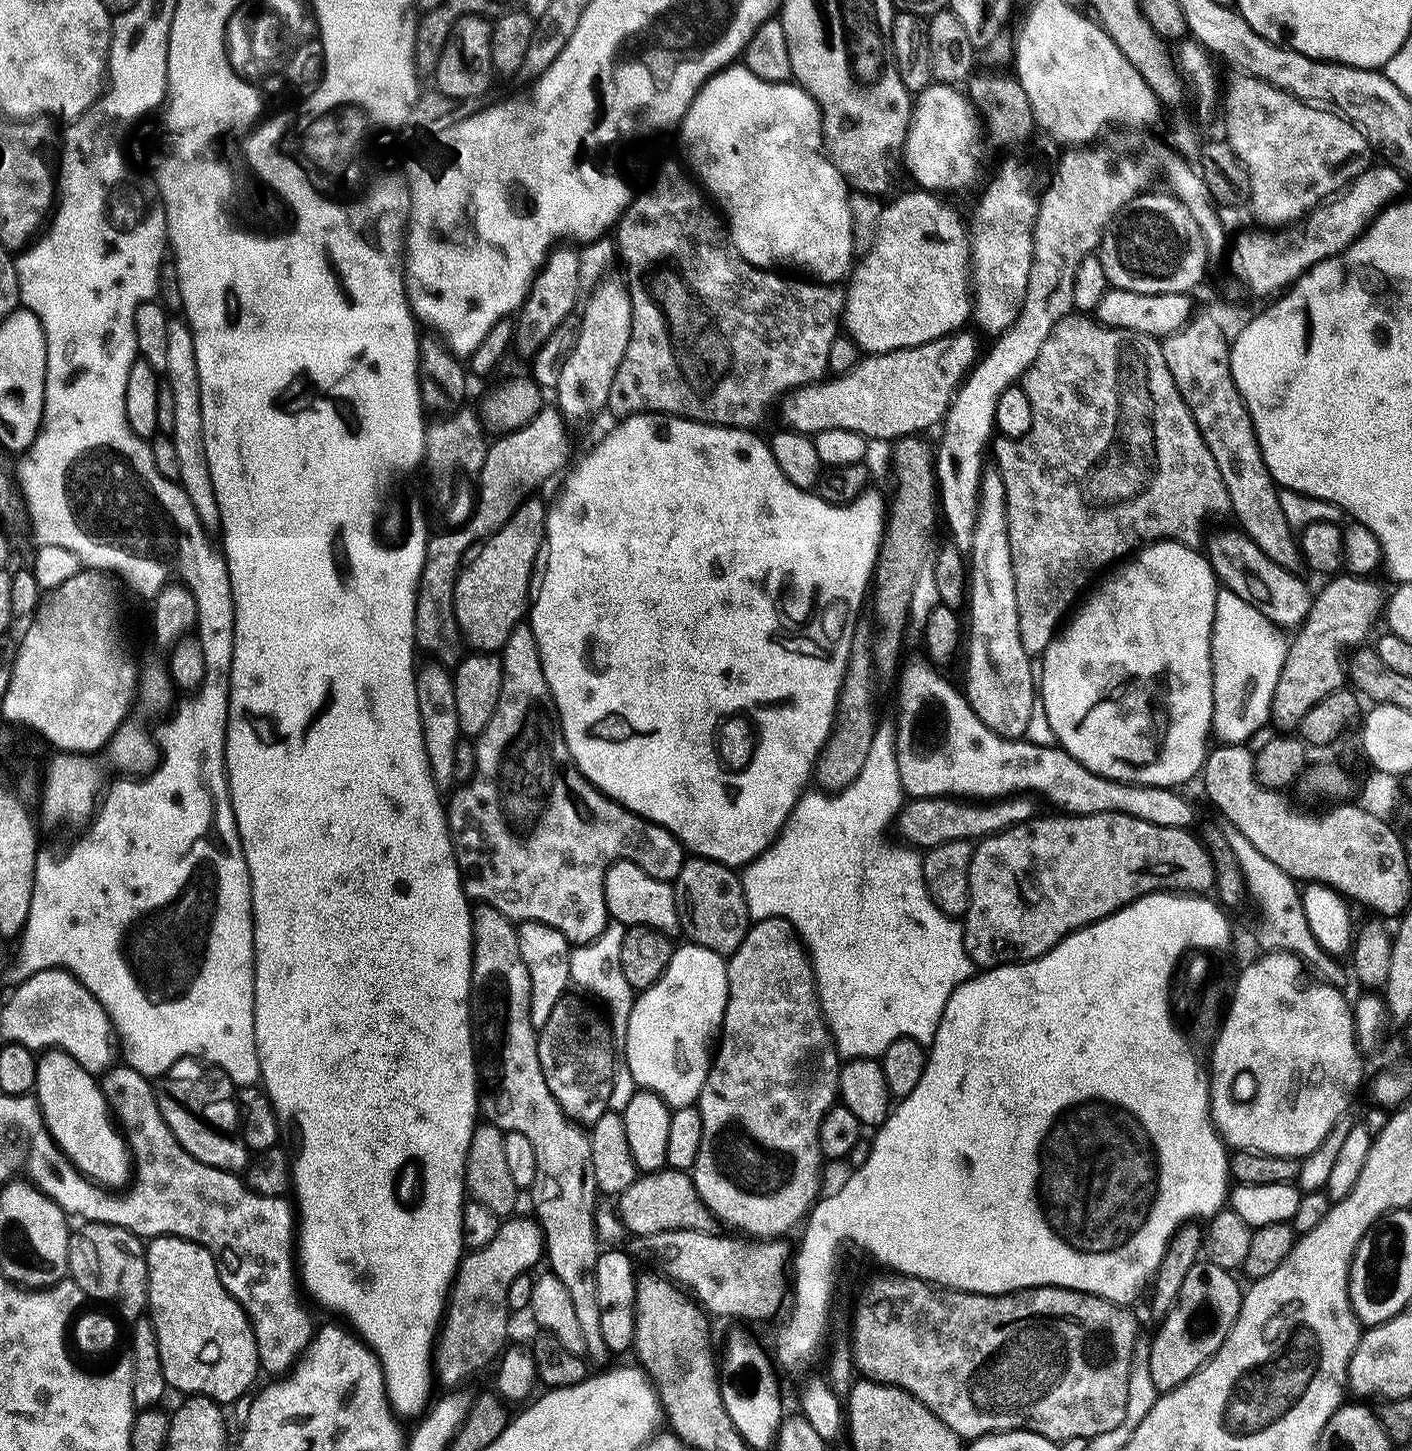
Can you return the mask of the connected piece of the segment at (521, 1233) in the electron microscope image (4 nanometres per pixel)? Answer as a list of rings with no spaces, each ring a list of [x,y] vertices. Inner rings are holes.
[[[508,1218],[501,1223],[490,1246],[469,1251],[460,1261],[460,1271],[456,1273],[452,1295],[448,1297],[448,1311],[434,1349],[434,1376],[448,1387],[445,1389],[459,1389],[471,1376],[497,1363],[509,1343],[508,1295],[512,1283],[520,1275],[531,1273],[532,1267],[545,1256],[546,1237],[539,1223],[532,1218]]]

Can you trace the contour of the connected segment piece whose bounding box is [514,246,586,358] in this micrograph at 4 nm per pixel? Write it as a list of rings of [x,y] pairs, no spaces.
[[[560,246],[553,251],[544,264],[544,271],[536,278],[536,283],[528,292],[528,299],[524,301],[524,307],[518,313],[518,319],[514,324],[514,348],[517,348],[527,358],[535,357],[542,346],[568,320],[577,315],[582,304],[580,291],[586,285],[586,277],[583,270],[581,253],[572,246]]]

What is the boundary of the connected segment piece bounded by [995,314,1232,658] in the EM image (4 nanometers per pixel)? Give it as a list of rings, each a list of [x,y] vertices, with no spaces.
[[[1073,314],[1062,322],[1058,322],[1058,326],[1054,326],[1050,338],[1046,338],[1046,346],[1042,346],[1038,358],[1032,363],[1032,369],[1024,375],[1022,381],[1024,393],[1030,398],[1030,406],[1034,410],[1034,422],[1030,426],[1030,432],[1020,440],[1001,439],[1000,445],[999,443],[995,445],[995,448],[997,447],[995,467],[1006,486],[1008,537],[1014,564],[1014,582],[1018,594],[1018,618],[1020,619],[1022,646],[1026,654],[1033,658],[1043,657],[1044,651],[1056,639],[1058,629],[1065,623],[1066,617],[1085,595],[1084,587],[1103,568],[1111,569],[1117,562],[1131,557],[1141,546],[1159,544],[1166,540],[1175,540],[1177,544],[1199,549],[1200,543],[1204,540],[1204,527],[1207,526],[1208,519],[1211,516],[1220,516],[1223,512],[1228,514],[1232,511],[1230,494],[1226,494],[1226,482],[1222,482],[1218,462],[1214,462],[1214,454],[1210,454],[1206,442],[1200,437],[1198,426],[1174,378],[1165,375],[1164,380],[1159,380],[1156,377],[1156,372],[1167,373],[1167,364],[1163,358],[1163,343],[1154,336],[1138,334],[1121,328],[1105,328],[1095,319],[1092,319],[1093,321],[1088,319],[1092,318],[1084,314]]]

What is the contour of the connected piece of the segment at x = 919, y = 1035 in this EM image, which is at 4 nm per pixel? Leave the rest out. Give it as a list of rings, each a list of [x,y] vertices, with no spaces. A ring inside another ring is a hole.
[[[881,719],[876,726],[874,746],[870,746],[870,754],[866,758],[866,766],[862,766],[862,774],[846,790],[835,794],[823,794],[818,790],[809,791],[796,803],[788,825],[780,833],[776,843],[766,849],[753,864],[743,869],[744,893],[748,903],[748,912],[753,921],[779,918],[788,920],[796,928],[796,935],[803,940],[812,958],[812,968],[816,972],[816,989],[820,992],[820,1005],[824,1008],[824,1019],[832,1029],[832,1039],[836,1042],[836,1051],[848,1060],[874,1060],[883,1057],[894,1042],[902,1039],[916,1040],[918,1043],[931,1045],[938,1026],[944,1017],[946,1006],[954,994],[974,975],[972,959],[966,954],[964,945],[964,929],[959,919],[947,916],[937,904],[932,903],[932,896],[924,881],[924,856],[911,846],[895,848],[884,841],[888,827],[897,823],[898,817],[906,803],[906,793],[900,785],[899,762],[897,760],[897,725],[891,720]]]

